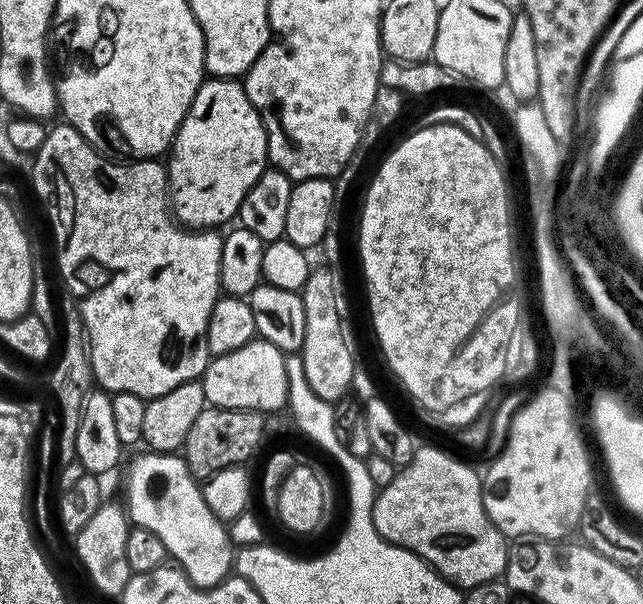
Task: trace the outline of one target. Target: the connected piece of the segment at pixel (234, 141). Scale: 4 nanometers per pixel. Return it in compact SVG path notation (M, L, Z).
M205 79L172 140L166 167L170 211L183 227L216 230L237 219L246 190L269 167L264 123L239 79Z

